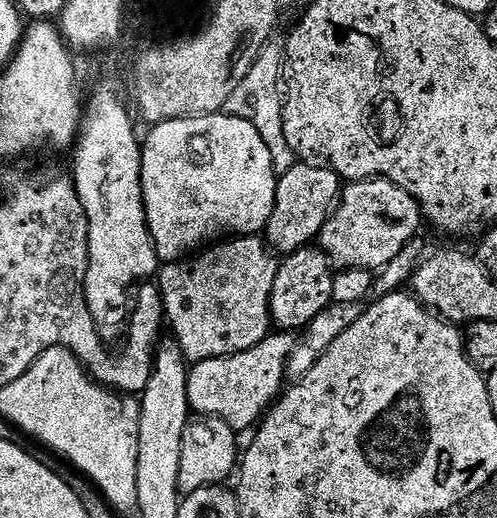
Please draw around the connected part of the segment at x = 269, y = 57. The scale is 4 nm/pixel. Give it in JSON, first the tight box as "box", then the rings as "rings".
{"box":[226,46,297,174],"rings":[[[268,46],[264,48],[259,59],[255,61],[249,73],[243,82],[229,94],[226,115],[245,118],[245,122],[253,122],[257,126],[257,134],[261,134],[261,139],[265,146],[269,146],[269,158],[273,158],[273,166],[276,173],[282,174],[288,172],[297,162],[295,151],[285,142],[285,126],[283,125],[283,102],[284,97],[281,95],[281,88],[275,83],[281,80],[281,52]]]}

